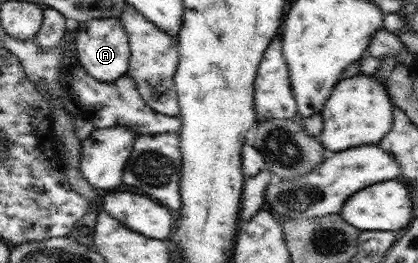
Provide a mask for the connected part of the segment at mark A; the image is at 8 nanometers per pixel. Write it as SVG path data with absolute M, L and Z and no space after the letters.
M119 17L79 22L76 56L79 65L92 77L103 83L115 83L116 79L127 74L130 55L128 34Z

